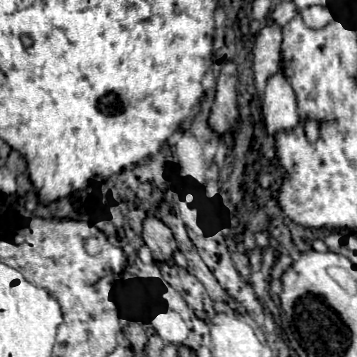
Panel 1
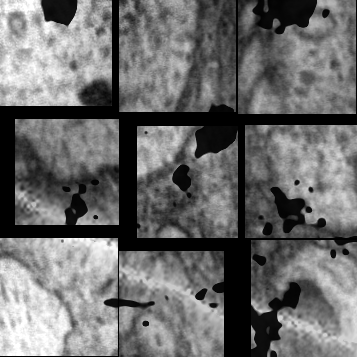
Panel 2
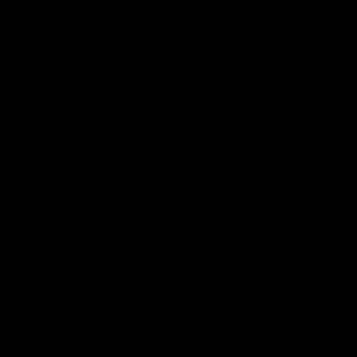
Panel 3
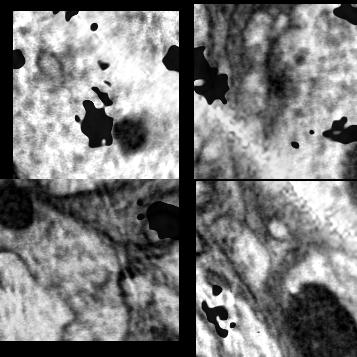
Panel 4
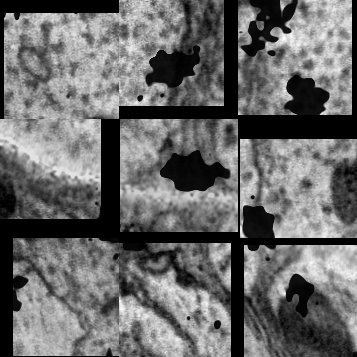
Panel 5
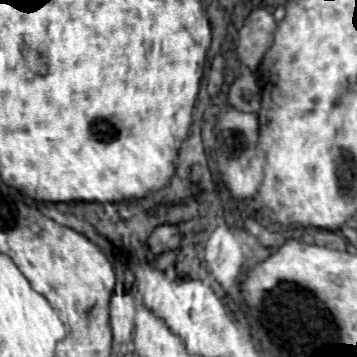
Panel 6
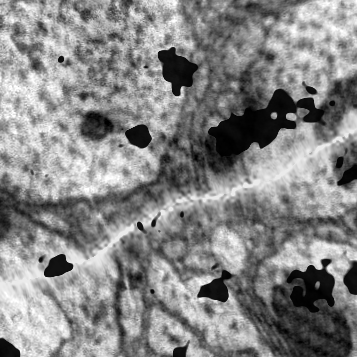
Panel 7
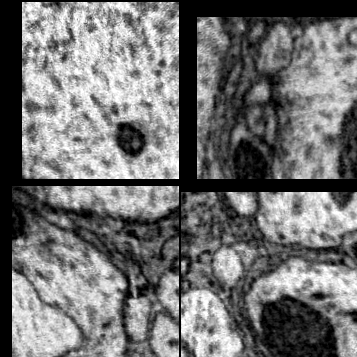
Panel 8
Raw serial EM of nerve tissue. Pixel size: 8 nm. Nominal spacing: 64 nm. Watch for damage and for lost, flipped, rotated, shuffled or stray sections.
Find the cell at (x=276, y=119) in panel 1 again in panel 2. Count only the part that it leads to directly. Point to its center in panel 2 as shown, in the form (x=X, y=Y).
(x=265, y=101)

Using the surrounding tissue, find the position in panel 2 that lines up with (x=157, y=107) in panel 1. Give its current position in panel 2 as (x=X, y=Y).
(x=149, y=102)

